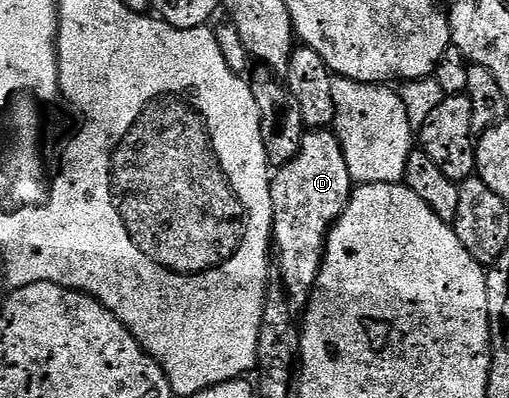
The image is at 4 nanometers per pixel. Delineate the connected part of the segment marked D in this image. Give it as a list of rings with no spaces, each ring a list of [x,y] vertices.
[[[330,128],[306,130],[302,135],[300,152],[293,161],[277,167],[270,186],[276,270],[282,273],[280,281],[291,303],[302,308],[310,301],[310,294],[318,282],[330,229],[350,203],[352,179],[337,133]]]

